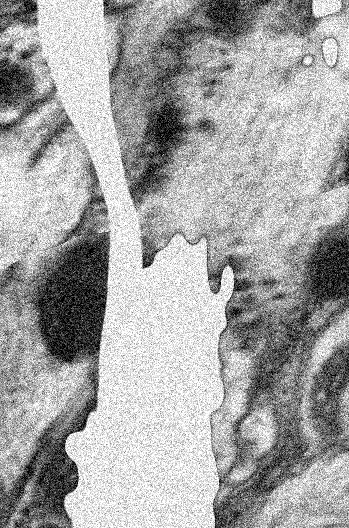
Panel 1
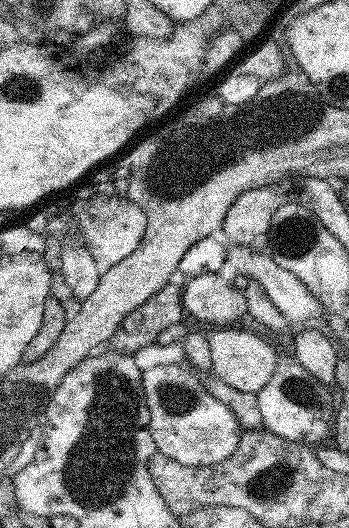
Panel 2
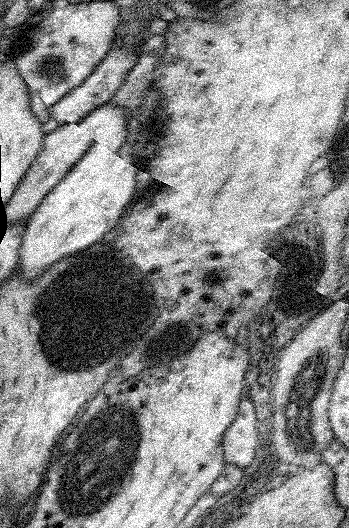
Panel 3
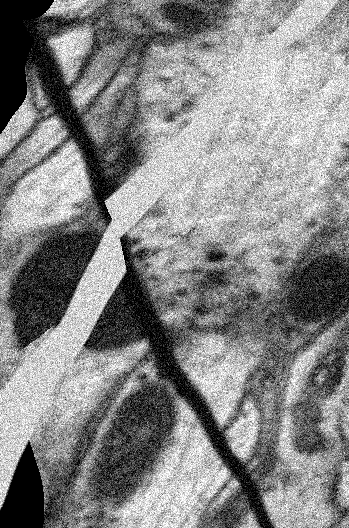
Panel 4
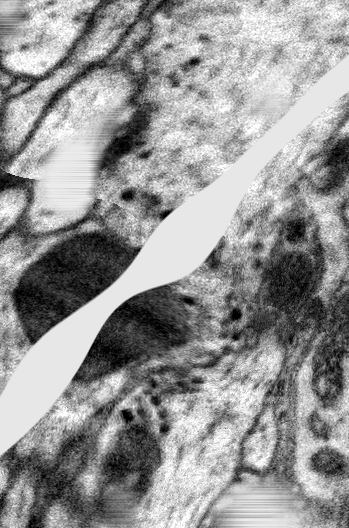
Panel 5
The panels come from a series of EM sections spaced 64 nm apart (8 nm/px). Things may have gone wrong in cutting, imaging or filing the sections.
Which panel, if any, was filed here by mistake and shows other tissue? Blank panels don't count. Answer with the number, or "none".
2

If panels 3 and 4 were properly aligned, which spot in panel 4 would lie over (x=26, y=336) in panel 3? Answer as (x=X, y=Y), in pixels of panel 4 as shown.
(x=4, y=326)

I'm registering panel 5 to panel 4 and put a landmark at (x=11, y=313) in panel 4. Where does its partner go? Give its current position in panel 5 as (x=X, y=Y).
(x=15, y=304)

